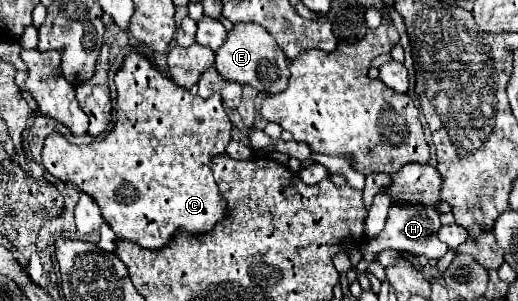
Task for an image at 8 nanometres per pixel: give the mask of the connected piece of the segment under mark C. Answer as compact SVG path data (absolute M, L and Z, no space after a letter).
M129 52L115 74L117 88L117 122L103 138L91 146L77 146L67 142L63 134L49 134L43 144L43 166L49 174L63 182L75 184L89 194L101 208L105 222L113 228L117 238L131 240L143 248L163 248L177 230L189 234L209 232L217 220L227 216L227 204L221 198L213 172L211 158L225 154L231 140L231 122L223 108L221 96L201 98L163 76L143 54Z

